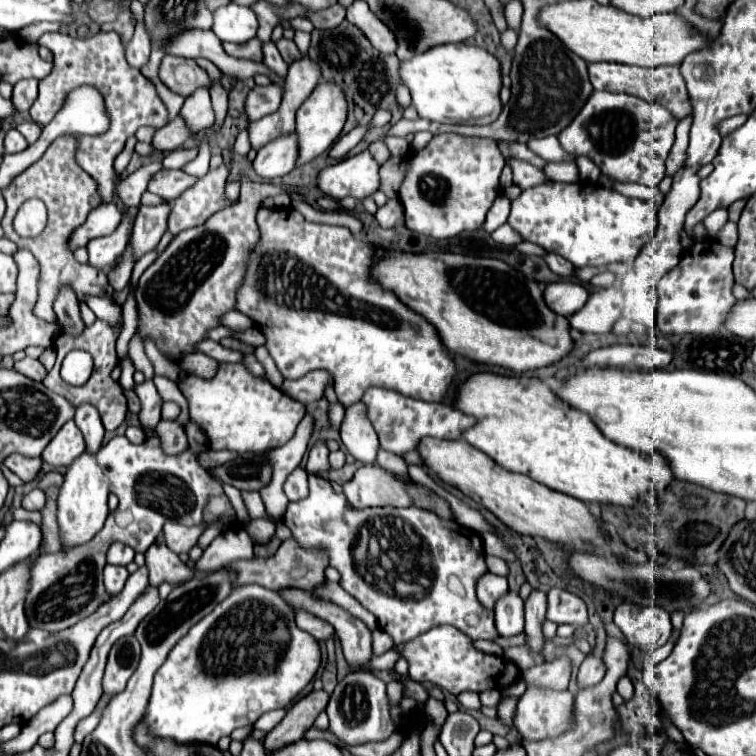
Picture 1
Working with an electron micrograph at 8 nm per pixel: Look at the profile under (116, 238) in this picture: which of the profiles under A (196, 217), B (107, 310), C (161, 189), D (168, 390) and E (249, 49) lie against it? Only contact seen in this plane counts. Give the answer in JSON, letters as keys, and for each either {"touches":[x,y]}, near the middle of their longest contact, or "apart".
{"A":"apart","B":"apart","C":"apart","D":"apart","E":"apart"}

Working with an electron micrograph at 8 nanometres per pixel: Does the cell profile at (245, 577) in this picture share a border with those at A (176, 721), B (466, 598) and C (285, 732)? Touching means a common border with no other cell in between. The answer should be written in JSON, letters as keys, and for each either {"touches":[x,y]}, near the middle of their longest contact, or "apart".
{"A":{"touches":[258,585]},"B":{"touches":[311,550]},"C":"apart"}

